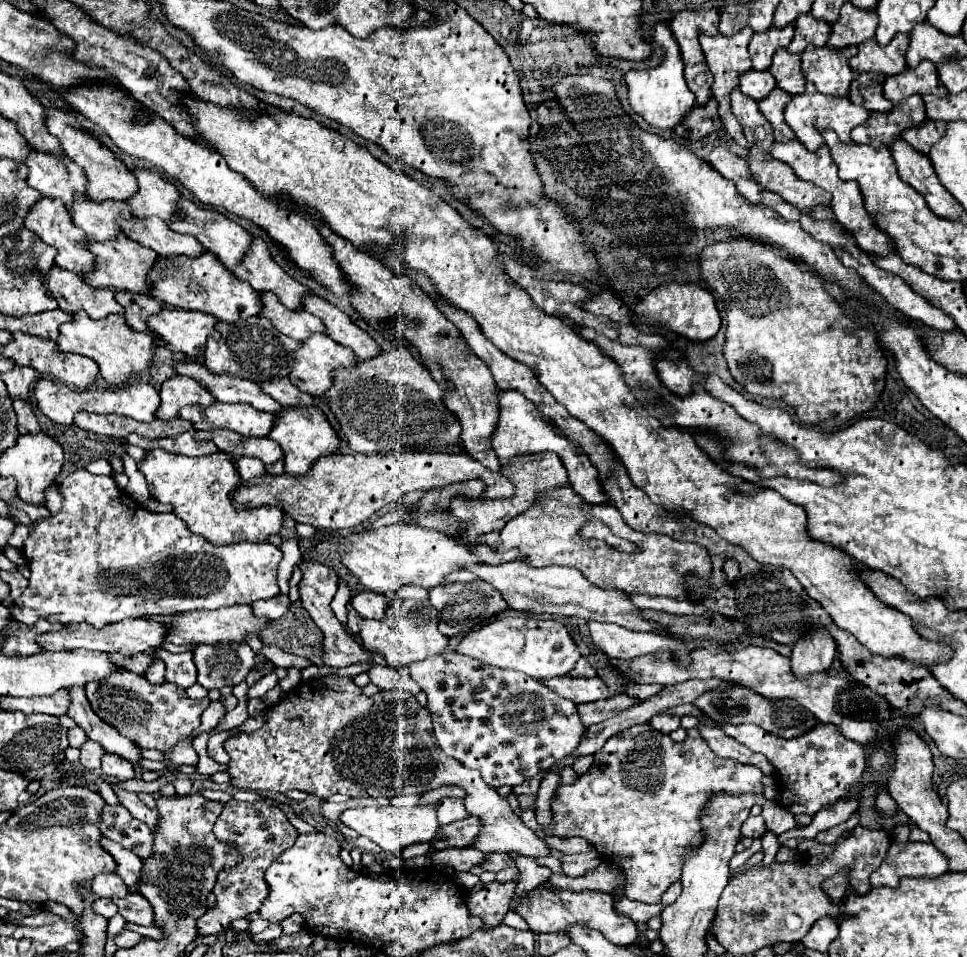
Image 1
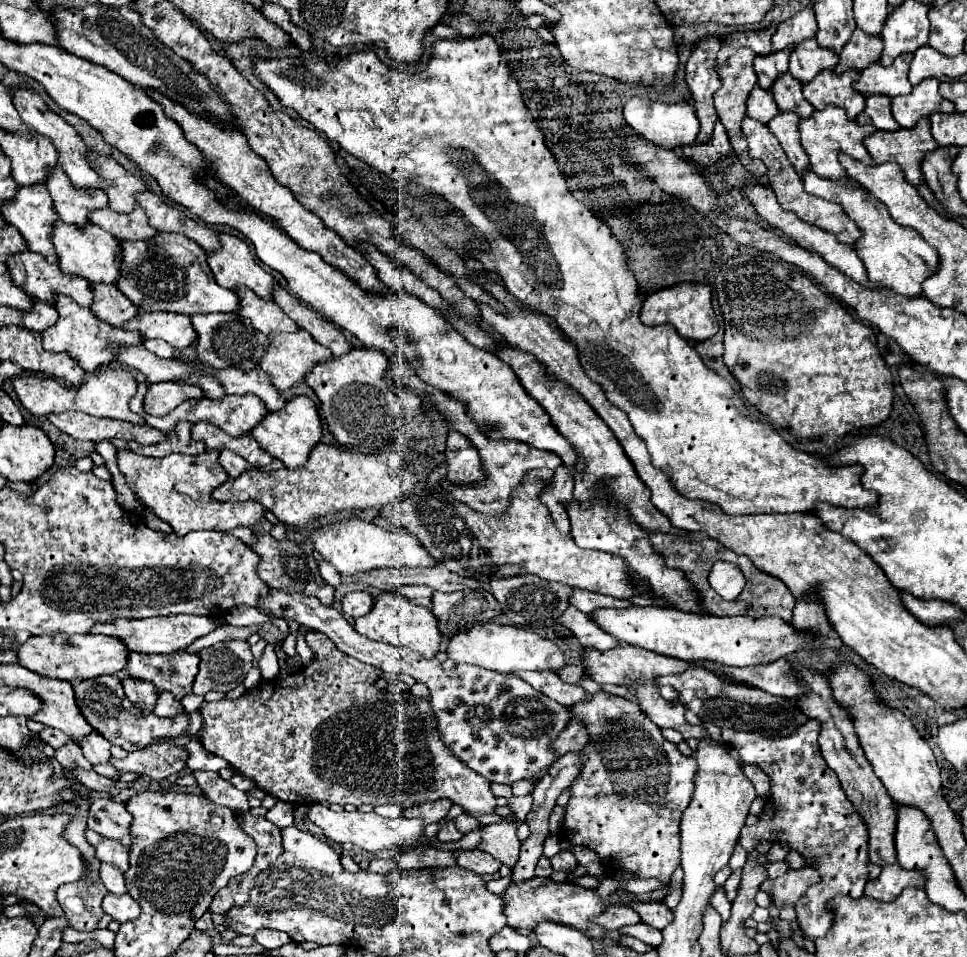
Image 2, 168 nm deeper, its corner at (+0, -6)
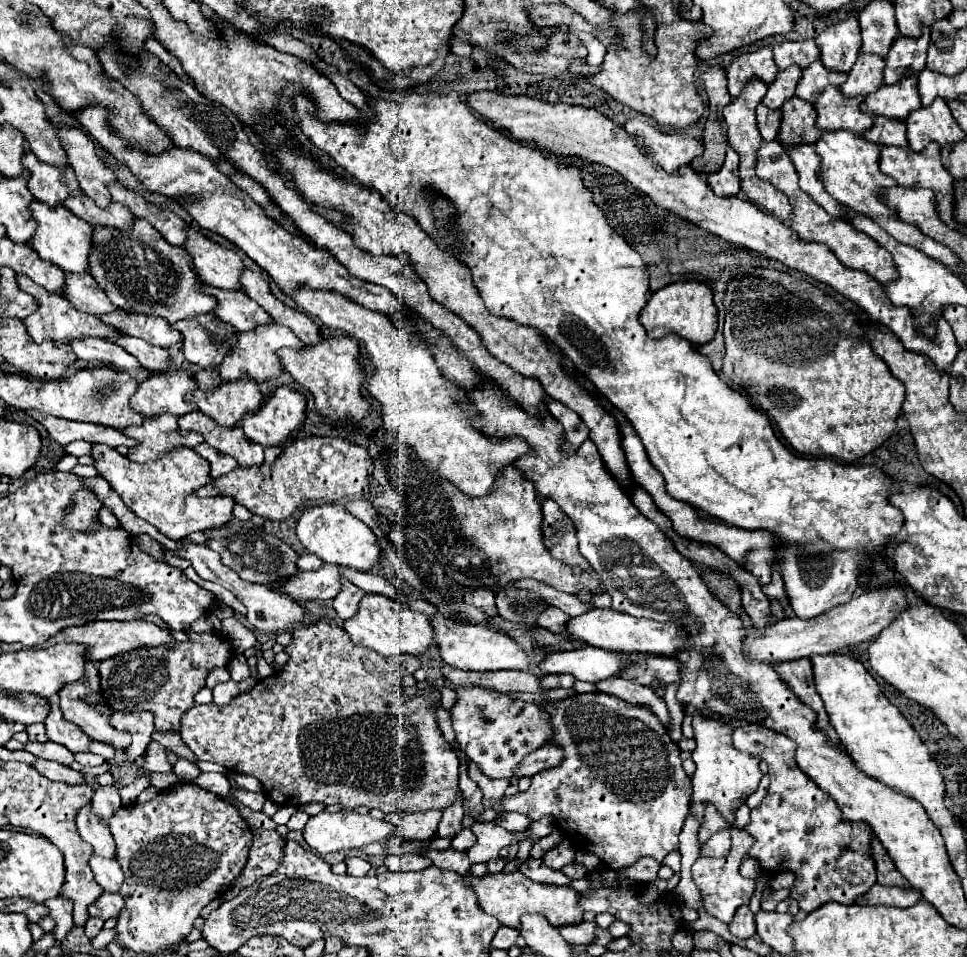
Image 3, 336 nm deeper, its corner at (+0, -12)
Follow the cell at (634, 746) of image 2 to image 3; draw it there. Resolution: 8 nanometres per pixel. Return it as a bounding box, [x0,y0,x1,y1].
[493,692,691,870]

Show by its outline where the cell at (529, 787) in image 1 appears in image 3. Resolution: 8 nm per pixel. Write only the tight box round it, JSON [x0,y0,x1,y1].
[497,812,531,832]

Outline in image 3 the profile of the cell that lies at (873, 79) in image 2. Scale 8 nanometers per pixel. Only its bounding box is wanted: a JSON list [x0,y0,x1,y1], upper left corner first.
[861,74,921,120]

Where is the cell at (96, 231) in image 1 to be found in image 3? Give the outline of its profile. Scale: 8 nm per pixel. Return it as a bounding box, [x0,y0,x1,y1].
[21,152,83,206]

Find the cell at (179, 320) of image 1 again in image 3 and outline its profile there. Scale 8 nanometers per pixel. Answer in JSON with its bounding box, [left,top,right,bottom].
[99,310,181,346]

